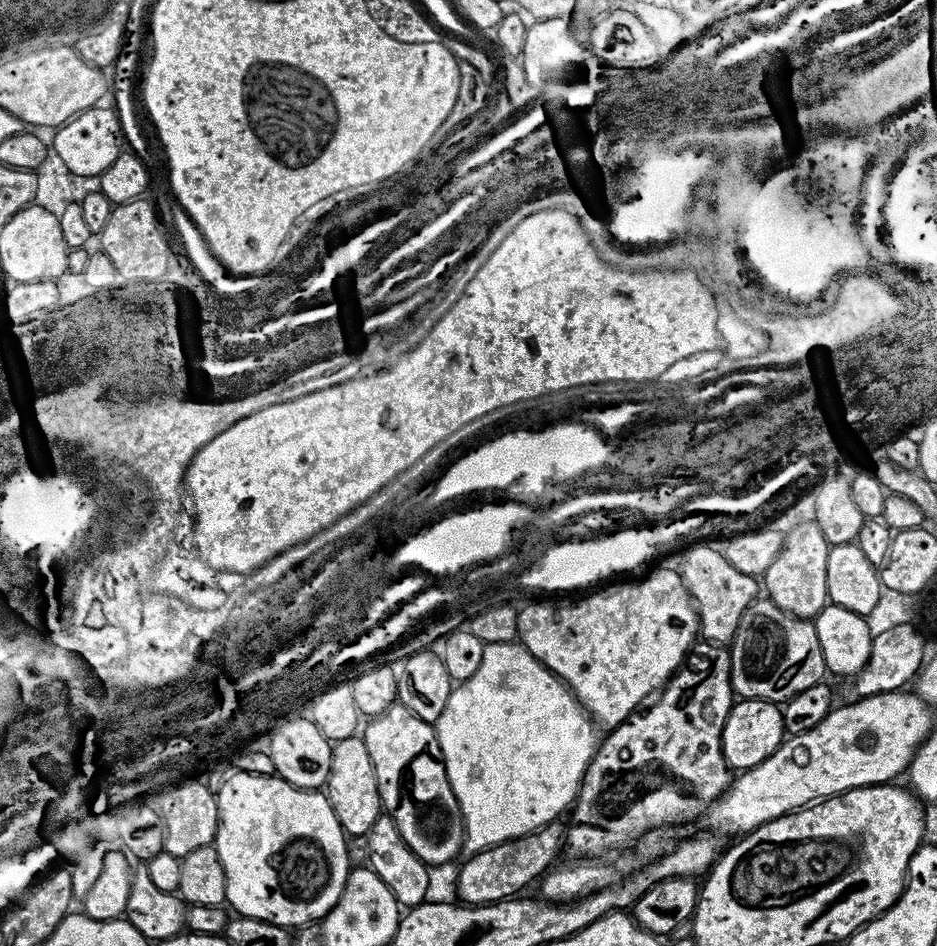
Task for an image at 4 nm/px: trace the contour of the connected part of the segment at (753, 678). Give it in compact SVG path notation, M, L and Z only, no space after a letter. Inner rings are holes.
M757 598L742 614L742 622L738 622L738 630L730 642L732 654L732 671L730 685L736 692L742 693L745 700L768 700L772 704L783 705L790 698L802 694L802 690L810 690L810 686L821 683L825 679L826 669L822 646L818 646L816 625L811 619L792 616L780 609L773 600Z

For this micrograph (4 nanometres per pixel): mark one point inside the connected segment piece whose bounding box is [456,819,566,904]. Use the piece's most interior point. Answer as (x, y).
(500, 872)

